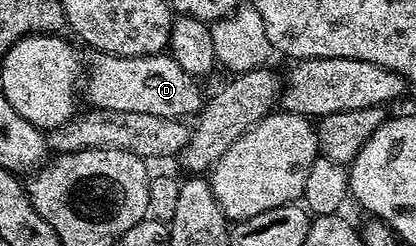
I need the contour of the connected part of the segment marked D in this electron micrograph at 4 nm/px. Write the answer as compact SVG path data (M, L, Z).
M99 52L88 60L88 79L84 84L84 100L94 108L111 108L118 111L135 111L175 118L189 118L198 114L204 105L204 95L198 89L199 81L186 73L169 54L156 56L114 56L112 53Z

